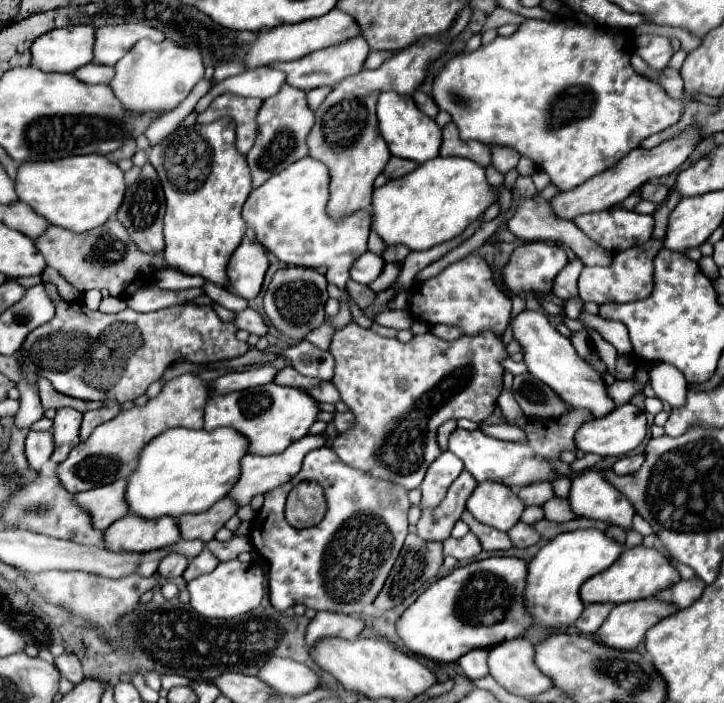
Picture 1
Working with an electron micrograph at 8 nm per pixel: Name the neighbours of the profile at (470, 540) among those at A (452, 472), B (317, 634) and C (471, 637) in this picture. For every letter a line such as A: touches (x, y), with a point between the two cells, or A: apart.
A: apart
B: apart
C: touches (469, 560)

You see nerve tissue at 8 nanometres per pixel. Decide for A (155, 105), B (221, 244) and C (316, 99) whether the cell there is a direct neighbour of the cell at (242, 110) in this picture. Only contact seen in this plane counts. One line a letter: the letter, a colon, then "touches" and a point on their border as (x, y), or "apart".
A: apart
B: touches (235, 130)
C: apart

